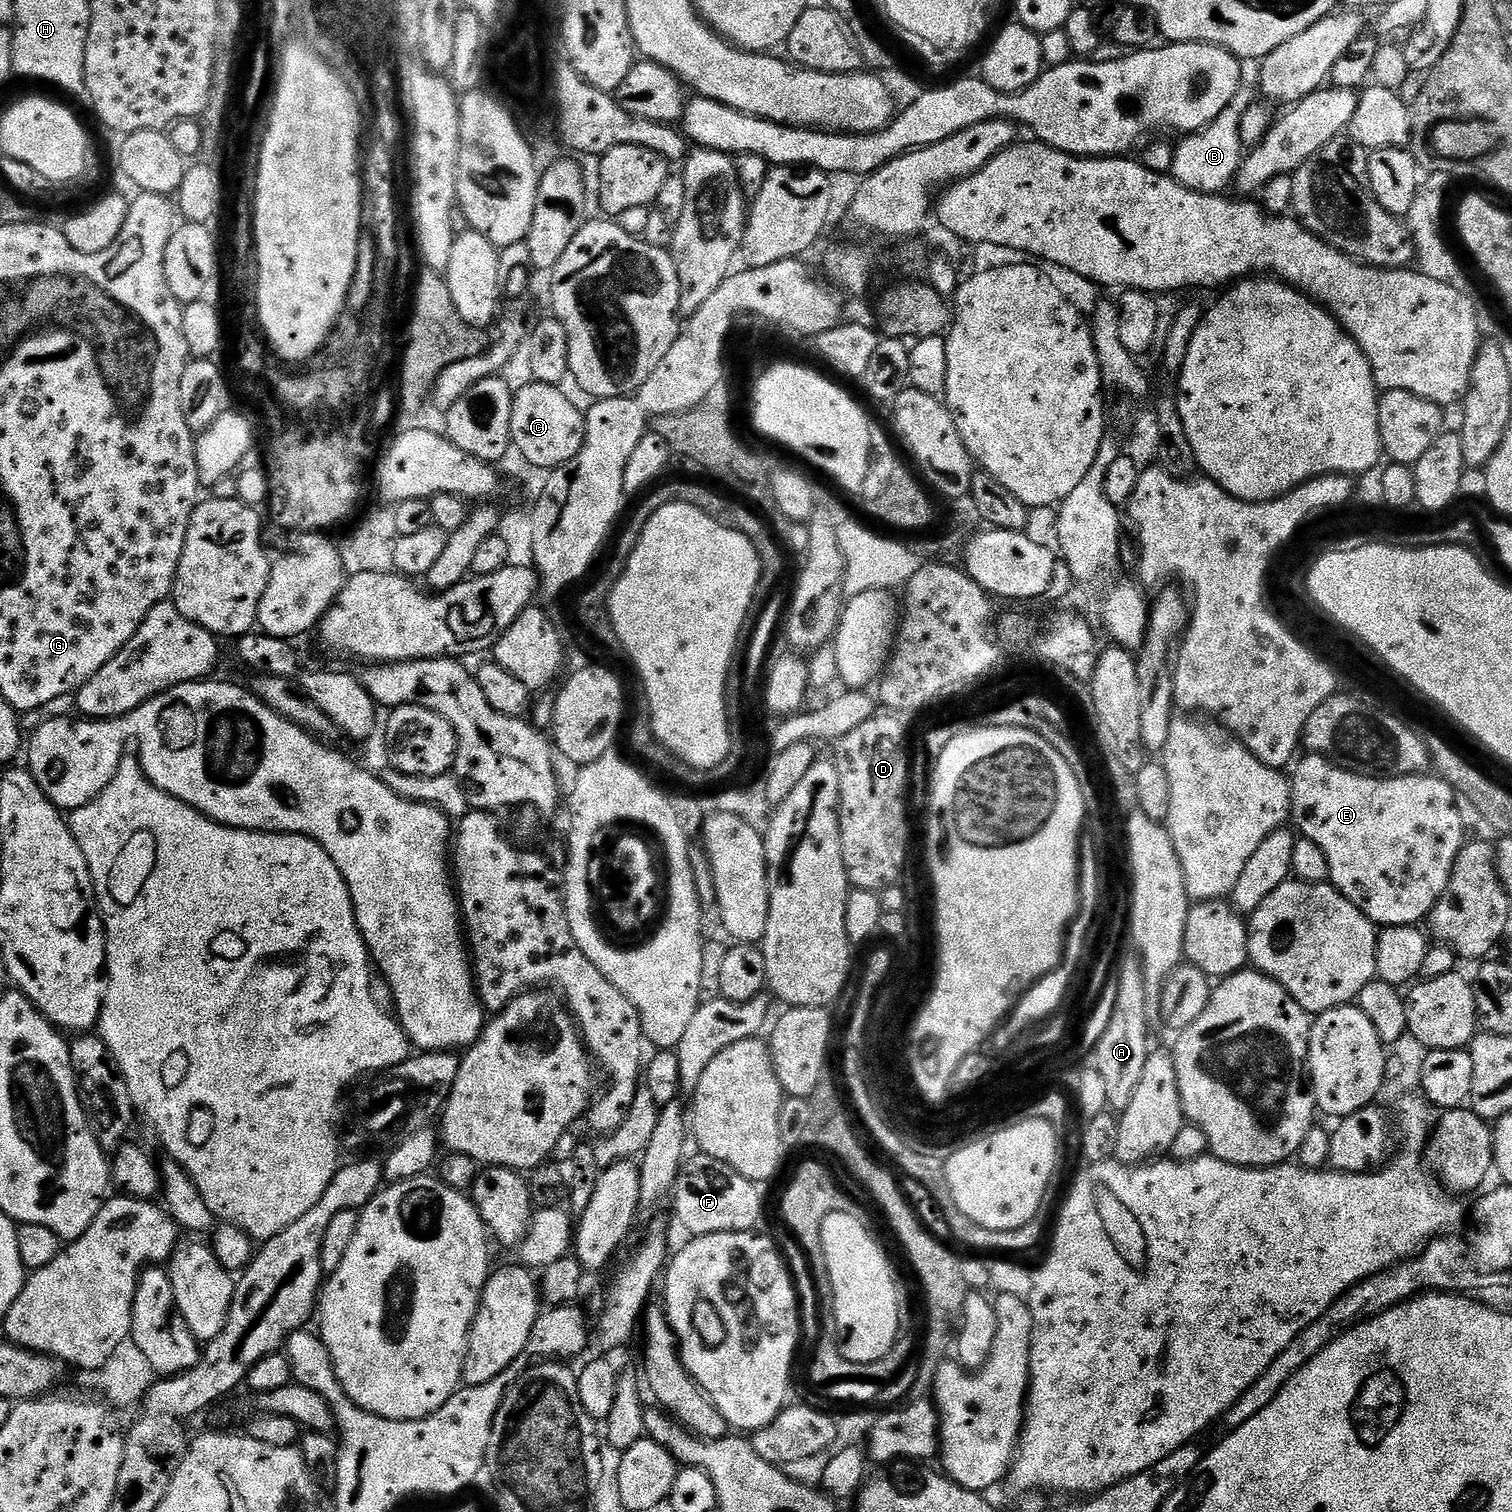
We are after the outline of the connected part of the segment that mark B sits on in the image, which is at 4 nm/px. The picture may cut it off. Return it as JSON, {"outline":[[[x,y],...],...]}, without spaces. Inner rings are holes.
{"outline":[[[1248,82],[1241,83],[1238,94],[1230,98],[1230,106],[1214,118],[1201,132],[1190,132],[1183,137],[1180,145],[1175,145],[1173,154],[1173,166],[1170,175],[1182,186],[1186,186],[1192,192],[1223,193],[1233,187],[1240,166],[1244,163],[1246,145],[1242,138],[1242,114],[1250,110],[1252,104],[1257,103],[1258,92]]]}

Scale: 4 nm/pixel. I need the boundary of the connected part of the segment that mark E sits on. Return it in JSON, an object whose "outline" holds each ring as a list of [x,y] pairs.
{"outline":[[[1315,754],[1301,755],[1295,761],[1294,767],[1290,772],[1290,783],[1292,785],[1291,819],[1294,821],[1294,824],[1296,820],[1297,826],[1295,825],[1295,827],[1303,839],[1309,840],[1310,842],[1318,842],[1318,846],[1322,846],[1322,854],[1326,854],[1328,875],[1332,887],[1337,888],[1351,904],[1358,906],[1362,910],[1362,914],[1366,914],[1366,918],[1370,918],[1373,924],[1377,926],[1387,926],[1390,928],[1394,926],[1406,926],[1407,924],[1416,926],[1421,922],[1427,921],[1434,910],[1434,906],[1442,898],[1444,891],[1447,890],[1448,883],[1450,882],[1450,874],[1454,870],[1454,862],[1458,858],[1461,850],[1464,849],[1466,843],[1466,835],[1464,836],[1464,816],[1460,813],[1459,806],[1461,807],[1461,805],[1458,803],[1457,792],[1446,781],[1441,780],[1435,774],[1393,776],[1391,778],[1359,776],[1357,772],[1347,772],[1346,769],[1339,768],[1338,765],[1332,763],[1325,756]]]}

